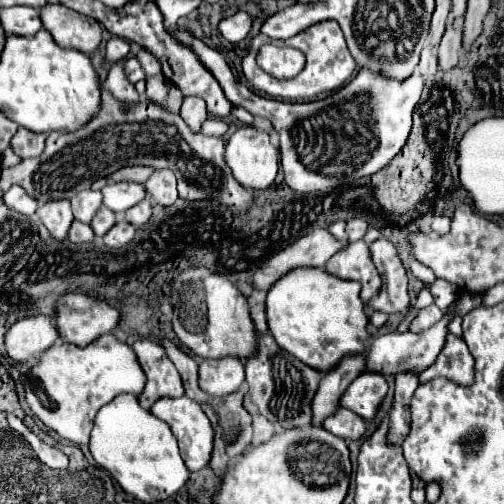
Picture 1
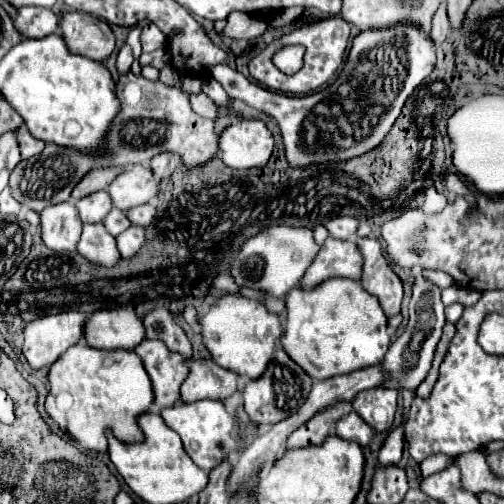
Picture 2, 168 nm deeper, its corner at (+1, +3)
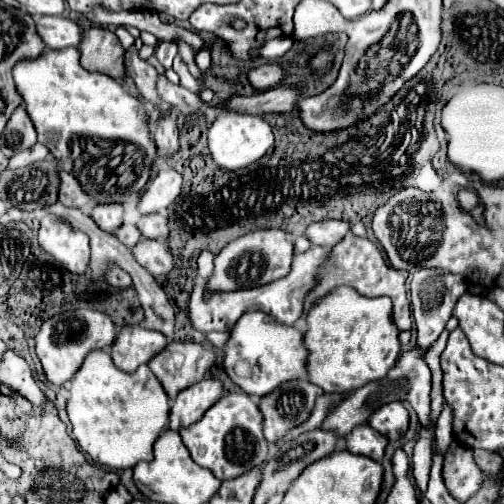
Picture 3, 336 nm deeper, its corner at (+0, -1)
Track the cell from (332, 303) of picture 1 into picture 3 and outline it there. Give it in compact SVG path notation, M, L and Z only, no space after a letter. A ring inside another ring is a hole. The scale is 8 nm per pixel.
M337 287L327 297L319 299L311 311L307 313L307 333L305 347L311 351L307 359L309 379L319 385L325 393L349 393L371 381L379 381L387 375L389 369L397 363L401 343L399 329L391 317L391 301L389 297L365 297L359 295L353 287Z

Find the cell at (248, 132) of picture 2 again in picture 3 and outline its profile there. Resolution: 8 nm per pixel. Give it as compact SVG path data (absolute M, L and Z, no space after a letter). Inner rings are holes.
M223 109L219 117L211 123L207 141L209 141L209 151L217 165L225 169L241 169L255 163L267 153L267 149L273 145L273 129L261 115L233 113L229 109Z

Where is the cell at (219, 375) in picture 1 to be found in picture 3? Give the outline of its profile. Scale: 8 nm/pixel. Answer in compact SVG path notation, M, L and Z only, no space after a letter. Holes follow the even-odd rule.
M205 377L205 381L199 381L197 385L191 385L189 389L181 391L171 409L169 429L181 431L183 427L197 423L203 417L203 413L215 401L219 401L221 393L223 393L223 385L213 377Z

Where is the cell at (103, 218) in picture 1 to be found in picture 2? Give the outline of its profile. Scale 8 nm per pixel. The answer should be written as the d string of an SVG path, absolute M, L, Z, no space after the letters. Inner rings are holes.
M112 209L110 213L108 213L108 217L104 217L104 227L108 229L108 233L112 233L112 235L120 235L122 231L126 231L132 223L128 221L128 217L126 217L126 213L124 211L120 211L120 209Z

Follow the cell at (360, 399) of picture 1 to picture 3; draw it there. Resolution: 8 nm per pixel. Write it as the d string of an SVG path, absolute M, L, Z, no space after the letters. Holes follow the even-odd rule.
M393 401L389 405L383 405L369 417L369 425L383 433L389 441L397 441L405 435L409 427L409 413L403 407L403 403Z

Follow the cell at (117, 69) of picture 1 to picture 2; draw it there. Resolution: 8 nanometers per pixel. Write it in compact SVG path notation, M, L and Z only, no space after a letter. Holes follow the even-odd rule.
M124 45L124 47L120 49L118 57L116 57L116 69L118 69L118 73L120 73L120 75L128 73L128 71L130 71L130 65L132 65L132 61L134 61L134 57L132 57L132 51L130 51L130 47L128 47L128 45Z

